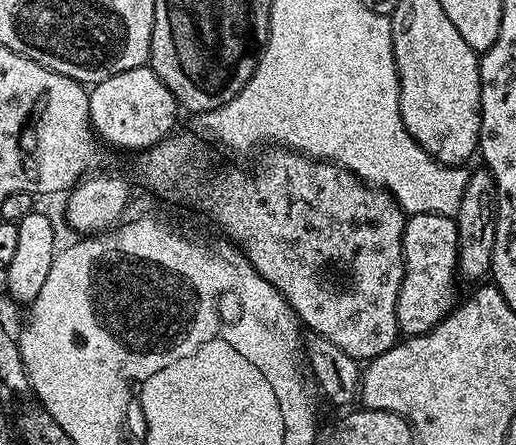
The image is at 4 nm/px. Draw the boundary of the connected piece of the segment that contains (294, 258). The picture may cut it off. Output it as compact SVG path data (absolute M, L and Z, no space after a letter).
M170 133L153 144L152 147L147 148L146 151L138 152L139 179L153 194L160 195L163 199L172 199L175 203L192 203L193 206L208 211L211 214L212 221L227 234L224 236L243 252L243 256L251 262L255 272L261 277L265 277L265 281L269 281L269 285L273 285L283 294L284 301L295 312L295 318L308 332L331 341L342 352L347 353L349 357L356 361L376 359L378 355L385 353L390 347L394 347L401 335L395 309L401 281L403 280L403 224L405 222L405 212L399 207L399 202L391 196L391 192L384 191L378 185L364 183L363 180L358 179L354 173L347 171L344 167L318 159L308 159L306 155L282 145L275 145L267 150L271 151L265 152L252 165L251 171L242 171L239 167L231 167L228 171L217 172L216 175L206 175L202 171L203 155L199 152L198 141L191 135Z

